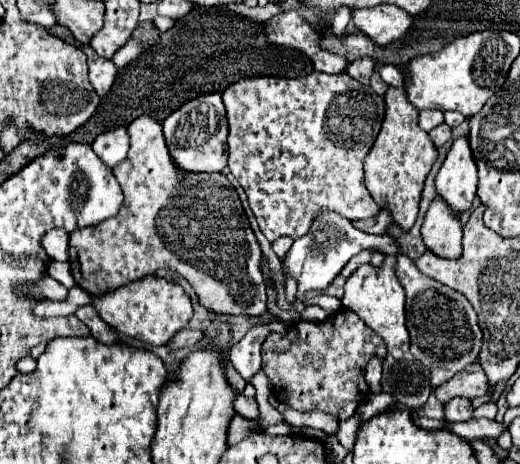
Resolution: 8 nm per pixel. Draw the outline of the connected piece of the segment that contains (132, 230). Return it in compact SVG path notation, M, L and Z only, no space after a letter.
M141 115L129 127L131 149L129 155L113 167L123 189L123 205L119 213L95 227L75 229L69 241L71 273L81 289L99 295L111 287L121 287L133 279L155 273L157 269L171 269L185 277L195 289L201 305L223 315L259 315L265 311L267 289L261 271L263 251L243 211L235 187L223 173L185 173L175 167L167 143L163 139L163 125L151 115Z

